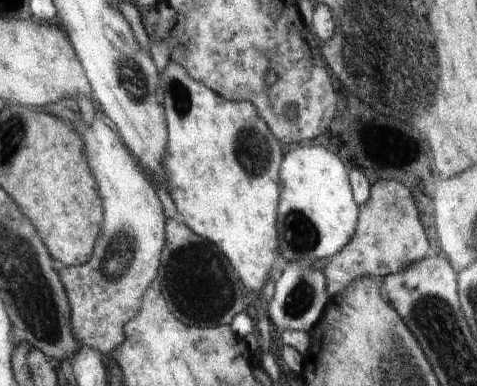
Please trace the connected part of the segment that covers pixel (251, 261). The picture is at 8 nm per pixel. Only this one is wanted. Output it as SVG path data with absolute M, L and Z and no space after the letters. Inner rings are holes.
M171 60L166 66L166 71L159 75L159 88L162 87L166 92L162 97L162 102L165 106L165 117L167 120L167 135L168 146L165 151L165 177L169 184L169 194L175 202L176 208L180 214L180 220L184 220L188 228L197 235L207 238L210 242L213 242L232 262L232 266L236 268L236 272L240 274L240 280L242 284L250 290L250 292L262 292L266 280L270 278L271 274L278 272L280 266L272 270L272 264L276 262L276 258L280 256L278 252L278 242L276 242L276 208L278 208L278 194L279 194L279 168L284 156L285 147L278 142L278 139L271 133L268 125L259 117L256 107L250 101L230 101L226 98L214 94L213 90L206 88L205 84L200 82L194 82L190 76L186 76L184 68L178 63Z

